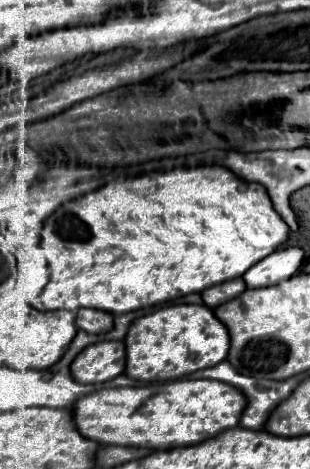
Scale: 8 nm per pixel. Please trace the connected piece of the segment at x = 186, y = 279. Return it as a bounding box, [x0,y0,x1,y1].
[32,165,288,315]

